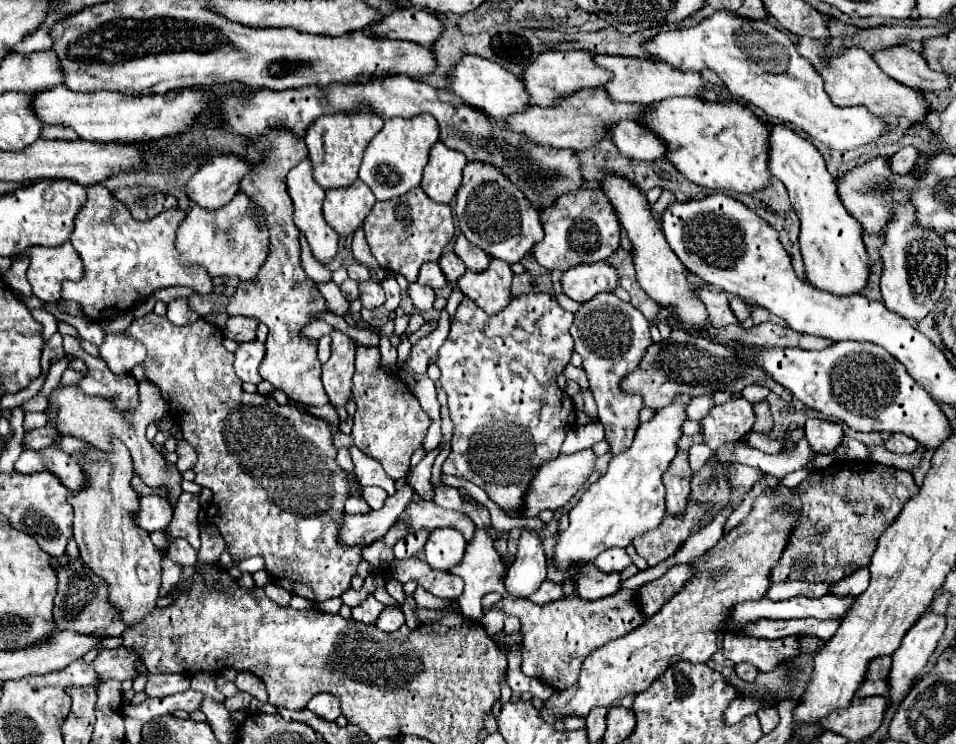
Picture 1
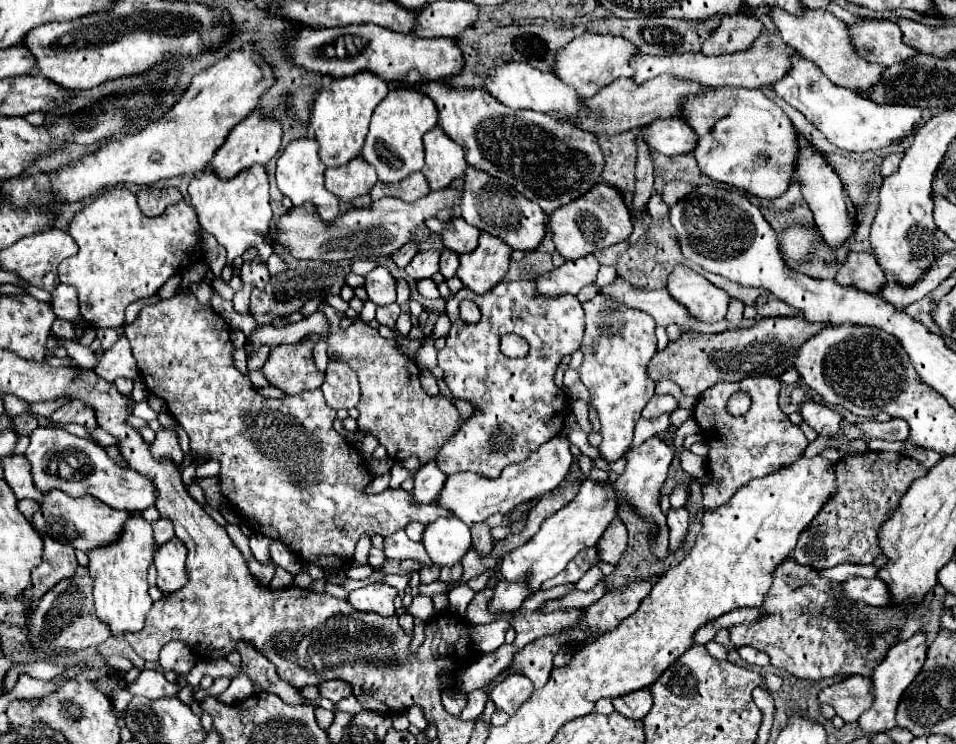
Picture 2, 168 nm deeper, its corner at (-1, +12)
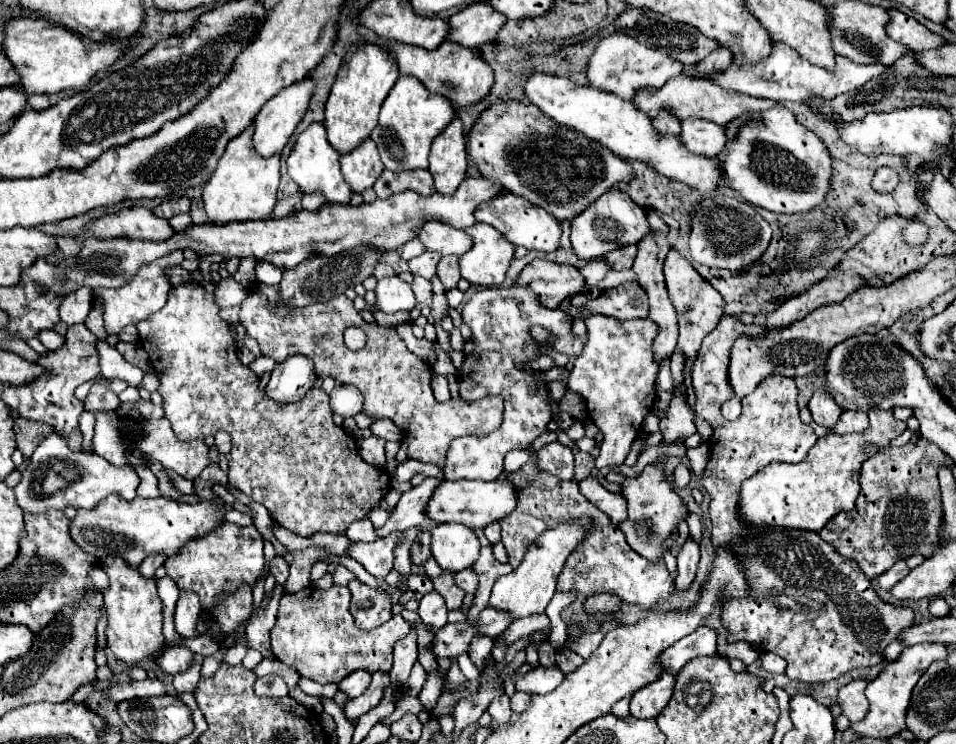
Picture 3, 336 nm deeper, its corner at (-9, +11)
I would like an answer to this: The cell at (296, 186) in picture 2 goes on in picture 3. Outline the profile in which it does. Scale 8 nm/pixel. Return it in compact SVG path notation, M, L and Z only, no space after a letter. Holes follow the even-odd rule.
M312 122L296 140L290 156L288 156L288 174L302 188L304 194L322 194L328 202L348 204L350 202L350 186L342 178L340 170L340 154L326 140L326 128L322 122Z

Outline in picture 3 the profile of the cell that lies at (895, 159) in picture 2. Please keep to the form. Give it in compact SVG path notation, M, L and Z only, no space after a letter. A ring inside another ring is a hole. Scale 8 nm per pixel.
M878 168L872 178L872 188L876 192L892 192L898 186L898 174L892 168Z

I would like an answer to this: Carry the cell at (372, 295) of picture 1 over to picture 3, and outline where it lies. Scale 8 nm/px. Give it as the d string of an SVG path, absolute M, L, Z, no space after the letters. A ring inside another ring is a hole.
M398 276L378 280L376 296L378 296L376 306L386 314L396 314L396 312L404 312L404 310L410 312L416 306L410 284L402 282Z

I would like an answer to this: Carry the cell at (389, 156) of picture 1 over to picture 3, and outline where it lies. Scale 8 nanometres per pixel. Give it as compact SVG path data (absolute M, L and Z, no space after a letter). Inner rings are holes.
M400 76L382 104L378 126L372 130L370 138L376 142L382 162L388 170L400 172L412 168L428 168L428 152L432 140L450 124L454 116L456 112L446 98L430 94L414 76Z

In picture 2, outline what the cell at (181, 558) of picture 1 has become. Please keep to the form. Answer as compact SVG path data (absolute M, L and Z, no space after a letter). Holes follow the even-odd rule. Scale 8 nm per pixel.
M172 537L158 549L154 565L158 571L158 589L164 595L174 593L186 585L186 553L188 549L178 537Z

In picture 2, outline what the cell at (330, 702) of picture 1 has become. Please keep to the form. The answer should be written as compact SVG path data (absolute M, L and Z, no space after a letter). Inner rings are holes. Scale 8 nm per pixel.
M324 681L322 685L318 685L318 691L320 691L320 697L330 699L332 703L338 703L344 697L350 697L350 693L352 693L352 689L346 681Z

